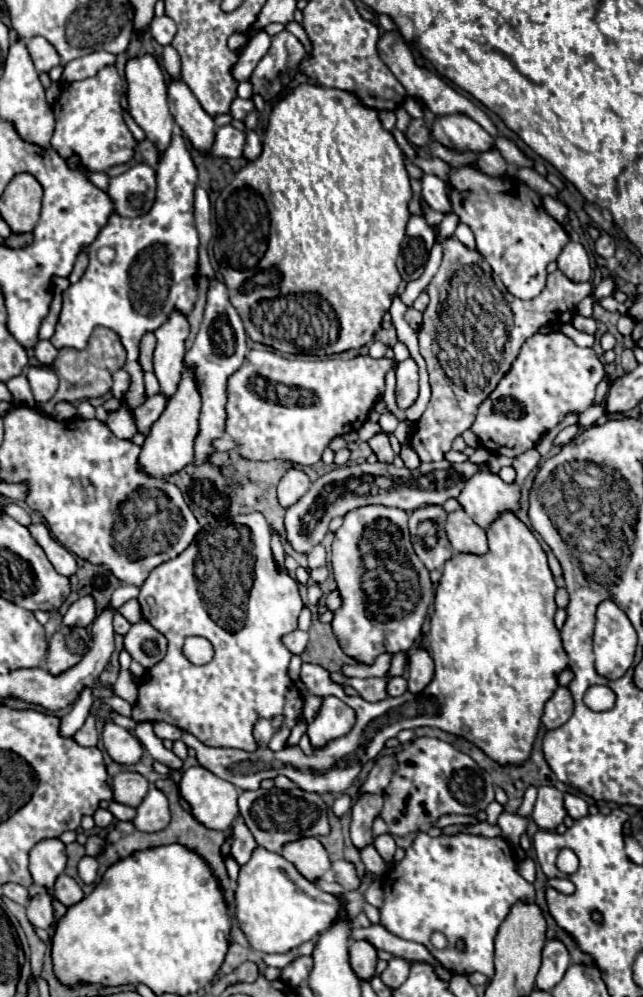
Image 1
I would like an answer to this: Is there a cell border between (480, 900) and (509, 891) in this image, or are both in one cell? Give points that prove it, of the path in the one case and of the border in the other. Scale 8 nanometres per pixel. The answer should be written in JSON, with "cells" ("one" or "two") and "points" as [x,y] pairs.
{"cells":"one","points":[[495,895]]}

